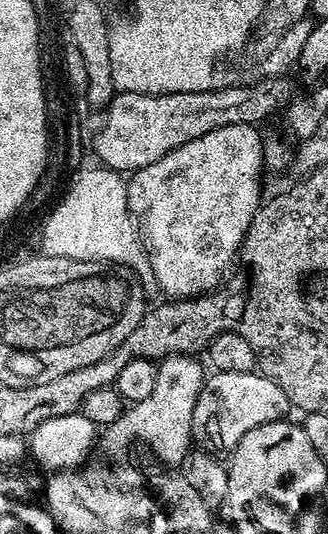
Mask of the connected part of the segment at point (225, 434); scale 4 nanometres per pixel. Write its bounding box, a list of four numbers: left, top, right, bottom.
[193,373,291,451]

